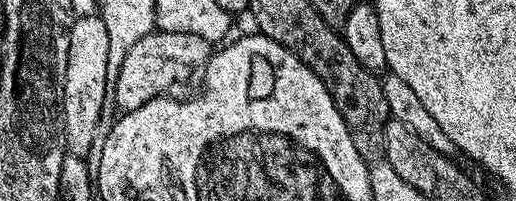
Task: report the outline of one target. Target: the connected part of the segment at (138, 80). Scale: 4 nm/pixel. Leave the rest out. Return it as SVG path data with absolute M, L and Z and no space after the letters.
M157 28L151 34L142 36L142 40L134 44L134 48L126 51L120 70L114 76L117 111L136 110L150 100L171 95L175 91L172 89L184 82L183 76L176 74L176 70L203 71L210 61L208 50L210 44L202 40L202 36L194 36L186 32Z

